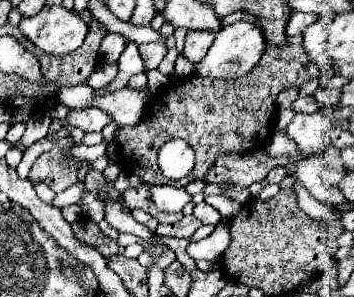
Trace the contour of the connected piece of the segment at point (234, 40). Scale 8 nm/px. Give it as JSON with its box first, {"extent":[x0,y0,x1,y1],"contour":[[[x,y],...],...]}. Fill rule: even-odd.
{"extent":[196,21,266,79],"contour":[[[238,21],[230,27],[222,27],[216,33],[216,39],[210,47],[210,51],[206,53],[206,57],[196,65],[196,73],[202,77],[216,77],[216,79],[236,79],[236,77],[244,77],[252,71],[252,67],[260,61],[262,53],[266,49],[266,41],[262,35],[262,29],[258,25],[246,23],[246,21]]]}

